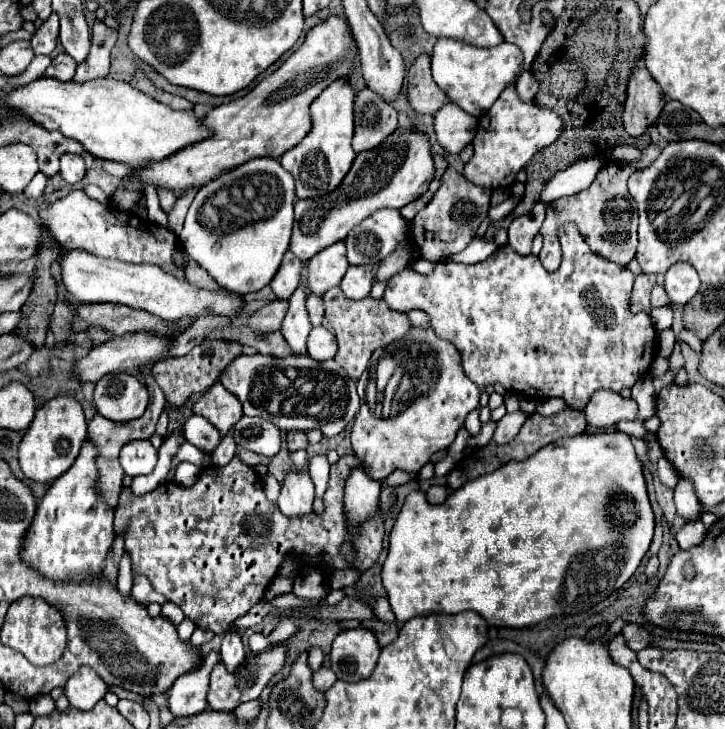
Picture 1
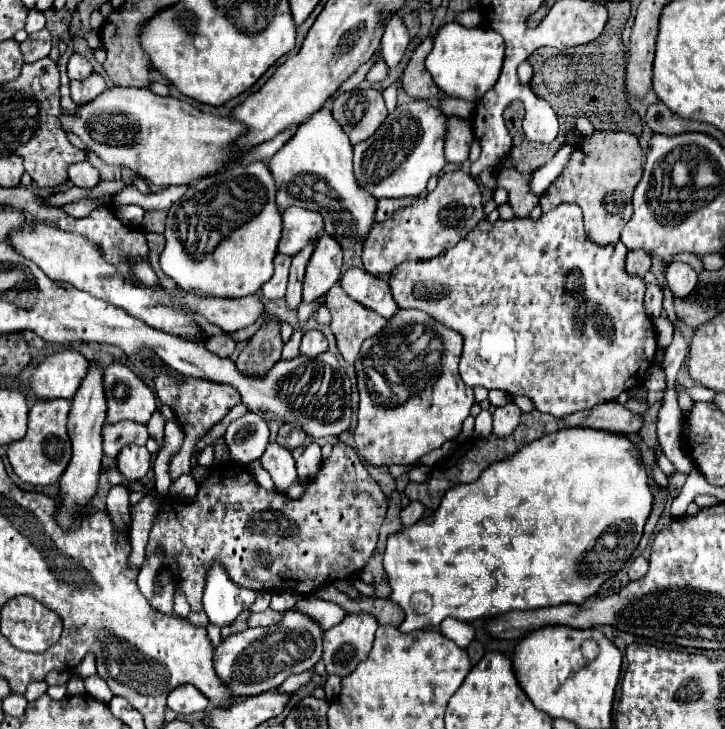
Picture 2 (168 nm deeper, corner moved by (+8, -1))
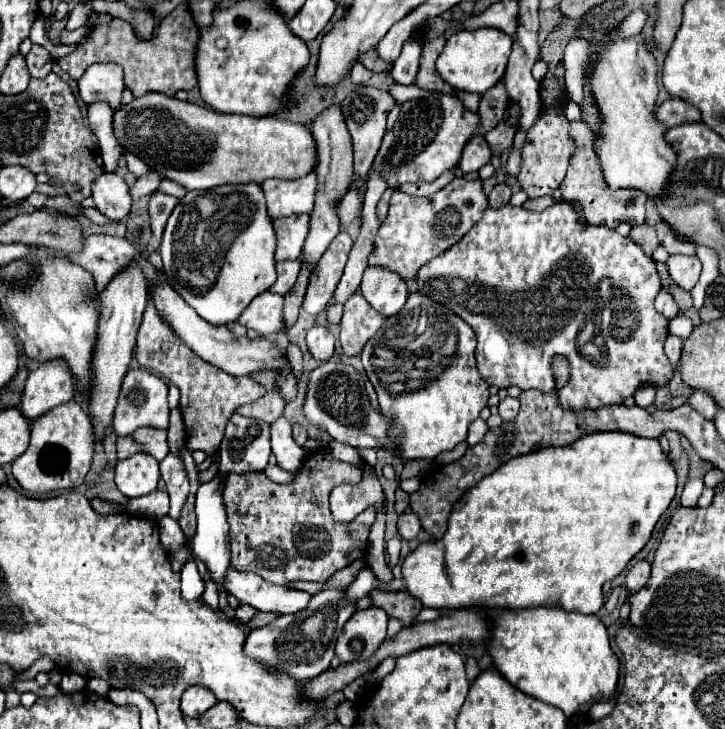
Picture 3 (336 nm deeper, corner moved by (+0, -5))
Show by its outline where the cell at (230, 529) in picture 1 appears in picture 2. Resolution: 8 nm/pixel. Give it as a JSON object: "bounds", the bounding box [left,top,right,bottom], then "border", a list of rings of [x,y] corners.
{"bounds":[146,444,388,612],"border":[[[336,444],[332,454],[322,462],[318,474],[306,484],[304,494],[296,500],[288,498],[286,494],[260,488],[254,476],[238,464],[224,464],[214,468],[210,476],[200,484],[198,494],[192,502],[162,502],[162,510],[158,512],[152,526],[146,552],[152,552],[156,548],[164,552],[164,570],[168,570],[174,580],[178,578],[178,590],[186,594],[194,612],[202,610],[204,576],[214,560],[220,560],[230,578],[242,588],[250,588],[256,592],[288,590],[304,596],[308,592],[314,594],[318,588],[334,580],[352,578],[354,572],[366,568],[376,548],[378,530],[382,526],[386,510],[388,502],[384,492],[368,474],[354,448],[350,448],[348,444]]]}

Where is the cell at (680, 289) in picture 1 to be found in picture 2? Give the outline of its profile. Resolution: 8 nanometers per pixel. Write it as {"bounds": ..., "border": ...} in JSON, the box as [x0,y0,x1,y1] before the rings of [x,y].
{"bounds":[666,262,698,298],"border":[[[672,262],[666,270],[666,280],[668,280],[668,286],[674,296],[686,298],[690,294],[690,290],[696,286],[698,274],[686,262]]]}

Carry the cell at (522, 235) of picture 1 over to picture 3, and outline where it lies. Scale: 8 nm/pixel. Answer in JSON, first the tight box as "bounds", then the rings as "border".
{"bounds":[518,112,576,198],"border":[[[544,112],[538,116],[534,126],[526,134],[526,144],[522,150],[522,170],[518,174],[520,188],[528,194],[528,198],[552,196],[554,190],[566,176],[568,160],[576,152],[576,144],[568,134],[568,120],[562,112]]]}

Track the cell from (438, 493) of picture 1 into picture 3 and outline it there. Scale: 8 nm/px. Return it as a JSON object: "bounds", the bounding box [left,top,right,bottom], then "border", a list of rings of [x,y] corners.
{"bounds":[398,512,422,540],"border":[[[414,512],[400,514],[400,518],[398,518],[398,532],[400,532],[400,536],[404,540],[414,540],[420,530],[422,530],[422,526],[420,526],[420,520],[418,520],[418,516]]]}

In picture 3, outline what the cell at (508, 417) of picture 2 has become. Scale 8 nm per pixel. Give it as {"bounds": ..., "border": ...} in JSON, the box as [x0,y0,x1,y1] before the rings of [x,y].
{"bounds":[498,396,520,422],"border":[[[508,396],[506,400],[502,400],[502,402],[498,404],[498,408],[500,408],[500,418],[502,418],[504,422],[512,422],[512,420],[518,416],[518,410],[520,410],[520,402]]]}

